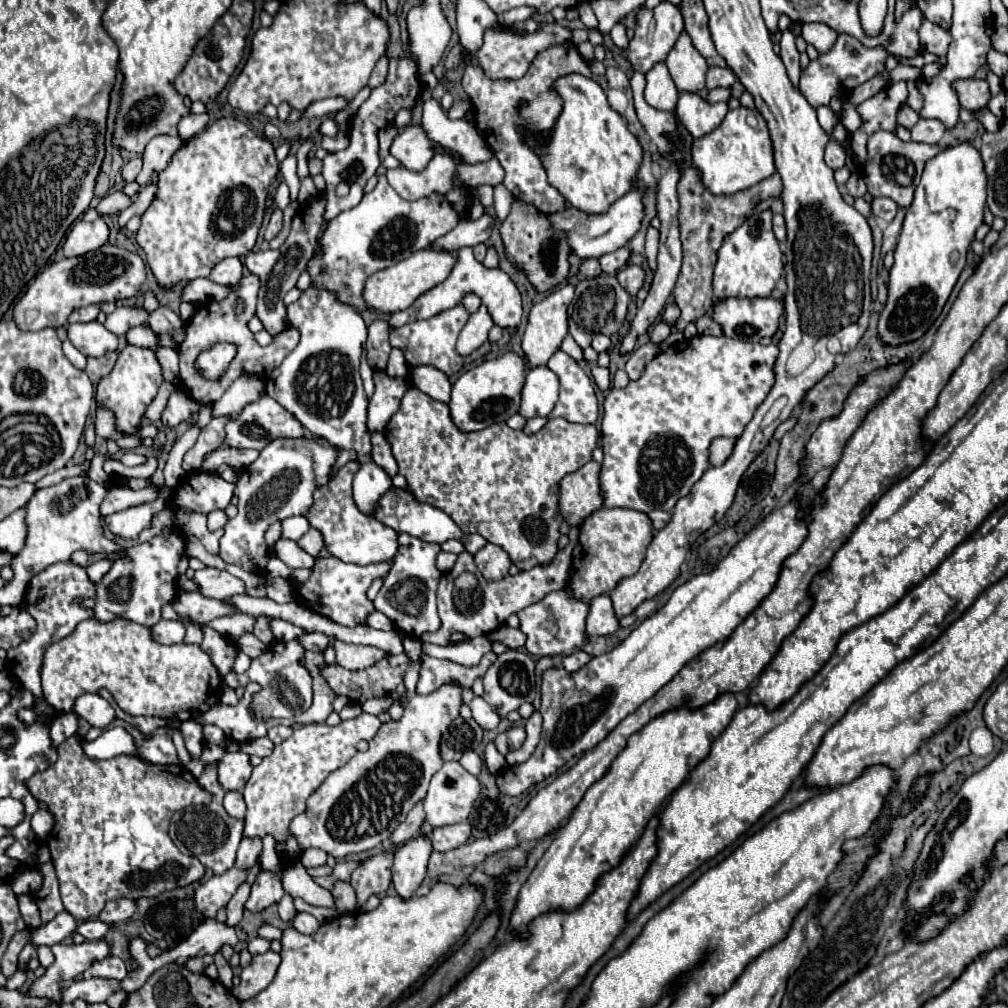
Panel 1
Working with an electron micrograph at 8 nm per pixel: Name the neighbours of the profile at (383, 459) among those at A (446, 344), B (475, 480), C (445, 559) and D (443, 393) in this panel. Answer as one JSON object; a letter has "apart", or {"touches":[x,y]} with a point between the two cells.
{"A":"apart","B":{"touches":[392,451]},"C":"apart","D":"apart"}

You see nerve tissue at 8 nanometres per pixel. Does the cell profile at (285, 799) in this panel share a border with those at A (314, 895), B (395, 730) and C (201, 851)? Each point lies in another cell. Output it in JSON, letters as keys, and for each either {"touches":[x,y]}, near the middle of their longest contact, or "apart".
{"A":{"touches":[291,865]},"B":{"touches":[305,805]},"C":{"touches":[242,828]}}

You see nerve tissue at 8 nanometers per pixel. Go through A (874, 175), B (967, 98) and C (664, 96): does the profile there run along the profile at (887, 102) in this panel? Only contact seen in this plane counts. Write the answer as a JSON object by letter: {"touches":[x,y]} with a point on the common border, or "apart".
{"A":{"touches":[868,138]},"B":"apart","C":"apart"}

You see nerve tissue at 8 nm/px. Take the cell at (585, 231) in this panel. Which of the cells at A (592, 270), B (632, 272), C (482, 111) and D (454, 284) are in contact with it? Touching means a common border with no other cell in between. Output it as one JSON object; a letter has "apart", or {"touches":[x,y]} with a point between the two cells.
{"A":{"touches":[591,258]},"B":"apart","C":{"touches":[558,210]},"D":"apart"}

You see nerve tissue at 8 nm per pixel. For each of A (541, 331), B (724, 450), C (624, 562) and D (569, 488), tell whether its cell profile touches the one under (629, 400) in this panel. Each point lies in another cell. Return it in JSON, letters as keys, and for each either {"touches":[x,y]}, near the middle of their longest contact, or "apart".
{"A":"apart","B":{"touches":[710,444]},"C":{"touches":[625,507]},"D":{"touches":[599,485]}}

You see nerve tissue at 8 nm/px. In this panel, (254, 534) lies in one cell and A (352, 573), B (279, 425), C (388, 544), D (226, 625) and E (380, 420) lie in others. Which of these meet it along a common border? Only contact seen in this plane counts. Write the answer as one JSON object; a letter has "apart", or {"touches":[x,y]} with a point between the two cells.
{"A":"apart","B":{"touches":[285,438]},"C":{"touches":[314,490]},"D":"apart","E":"apart"}

